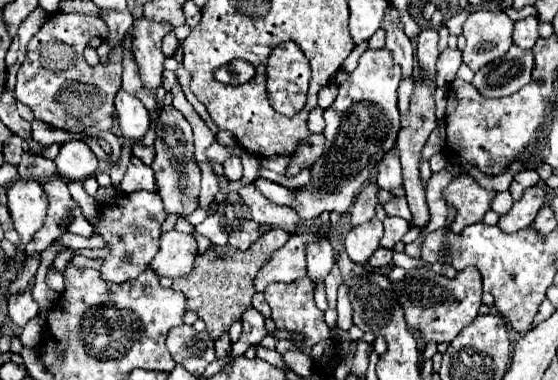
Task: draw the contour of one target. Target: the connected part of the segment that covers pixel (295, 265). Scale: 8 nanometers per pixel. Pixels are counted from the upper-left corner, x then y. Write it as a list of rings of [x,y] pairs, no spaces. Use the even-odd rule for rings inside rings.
[[[330,230],[318,232],[298,232],[290,236],[290,240],[272,254],[272,258],[258,272],[254,286],[256,292],[262,292],[272,282],[294,282],[306,276],[306,246],[316,238],[328,238]]]

